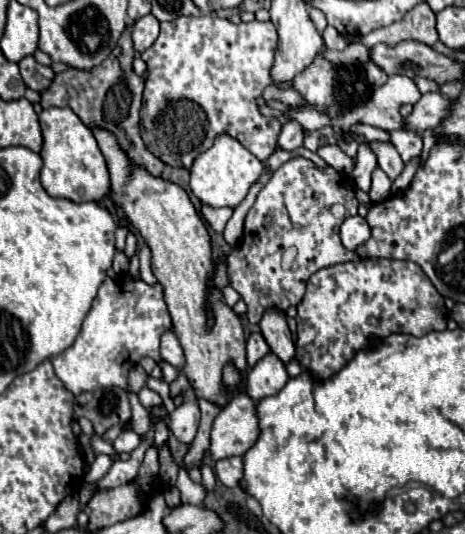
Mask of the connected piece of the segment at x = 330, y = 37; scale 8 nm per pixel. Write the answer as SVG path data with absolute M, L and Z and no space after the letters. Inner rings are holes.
M326 26L326 32L322 32L322 38L326 48L332 48L332 50L344 50L348 46L348 42L330 26Z

